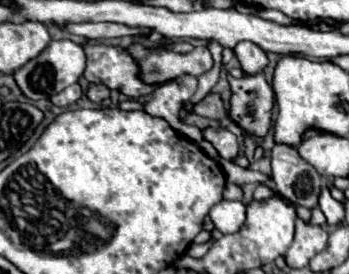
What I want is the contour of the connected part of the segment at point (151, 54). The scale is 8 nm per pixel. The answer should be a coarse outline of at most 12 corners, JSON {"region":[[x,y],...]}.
{"region":[[126,46],[142,82],[154,86],[214,66],[208,46],[178,54],[164,46]]}

